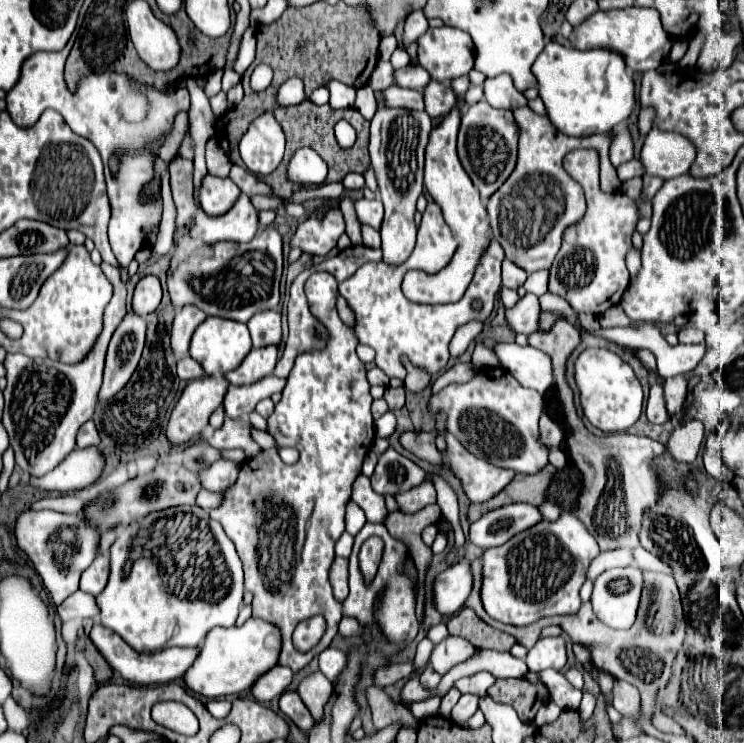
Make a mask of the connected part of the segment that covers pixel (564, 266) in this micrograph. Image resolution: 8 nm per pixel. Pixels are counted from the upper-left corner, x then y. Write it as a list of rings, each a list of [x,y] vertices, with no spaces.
[[[582,149],[569,152],[563,158],[563,168],[582,185],[585,200],[587,200],[587,212],[577,224],[571,224],[563,234],[561,250],[557,252],[557,256],[549,268],[549,292],[565,298],[577,314],[585,312],[585,314],[599,316],[607,308],[611,308],[613,304],[619,304],[623,290],[629,286],[629,270],[625,266],[625,254],[631,248],[631,234],[633,234],[635,224],[639,220],[639,212],[637,212],[637,206],[631,198],[627,198],[623,194],[611,196],[611,194],[605,194],[600,190],[599,156],[596,150]]]

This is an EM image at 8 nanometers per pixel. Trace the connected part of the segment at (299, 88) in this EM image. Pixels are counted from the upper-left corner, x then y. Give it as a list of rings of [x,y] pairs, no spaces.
[[[289,78],[279,86],[279,92],[277,92],[279,106],[297,106],[303,100],[307,100],[307,96],[303,92],[303,82],[299,78]]]

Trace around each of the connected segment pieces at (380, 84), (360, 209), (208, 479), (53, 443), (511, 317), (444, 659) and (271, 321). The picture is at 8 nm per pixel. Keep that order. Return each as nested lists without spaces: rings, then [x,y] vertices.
[[[380,60],[370,76],[368,85],[371,86],[374,91],[378,92],[388,88],[389,84],[395,84],[395,82],[393,82],[393,68],[391,68],[389,62]]]
[[[379,198],[375,200],[357,200],[355,202],[355,210],[357,210],[357,216],[363,224],[379,230],[381,228],[381,222],[383,222],[383,204]]]
[[[217,460],[211,466],[207,466],[205,470],[199,472],[199,480],[201,486],[205,490],[225,490],[225,486],[231,486],[237,480],[237,470],[239,464],[237,462],[229,462],[229,460]]]
[[[101,262],[103,274],[113,284],[111,302],[103,314],[103,330],[89,350],[89,354],[77,364],[63,364],[55,360],[29,358],[23,354],[7,354],[7,388],[5,388],[5,412],[3,426],[9,434],[11,448],[15,450],[17,466],[31,476],[45,476],[51,472],[73,448],[75,434],[81,424],[85,424],[95,410],[97,394],[101,388],[107,348],[113,330],[125,316],[125,286],[121,286],[121,278],[117,268]]]
[[[525,294],[517,306],[505,308],[505,320],[507,326],[517,334],[533,334],[537,332],[537,320],[539,320],[539,300],[533,294]]]
[[[447,636],[445,640],[441,640],[439,644],[433,646],[433,652],[431,652],[429,662],[435,668],[435,672],[445,674],[455,664],[459,664],[463,660],[461,654],[477,654],[477,652],[479,652],[479,648],[475,648],[469,640],[459,638],[459,636]]]
[[[277,310],[257,312],[255,316],[249,318],[247,328],[251,334],[253,348],[261,348],[269,344],[279,346],[281,342],[281,314]]]

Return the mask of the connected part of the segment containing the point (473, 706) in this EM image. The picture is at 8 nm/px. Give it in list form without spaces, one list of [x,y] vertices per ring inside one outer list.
[[[461,694],[459,702],[457,702],[455,708],[453,708],[451,720],[457,722],[457,724],[461,724],[461,722],[465,722],[467,718],[471,718],[471,716],[477,712],[477,702],[479,702],[479,698],[477,698],[475,694]]]

